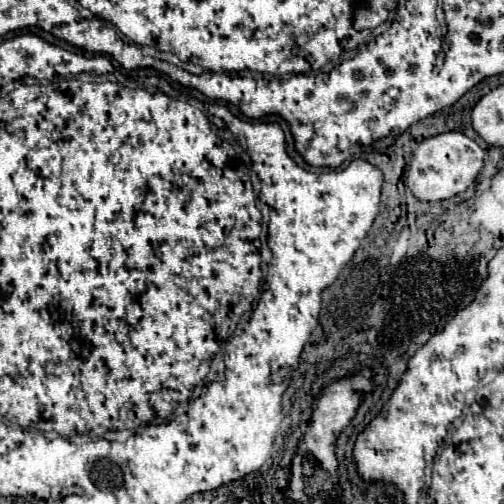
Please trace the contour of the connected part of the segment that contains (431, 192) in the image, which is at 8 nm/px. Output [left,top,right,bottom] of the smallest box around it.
[407,131,485,201]

